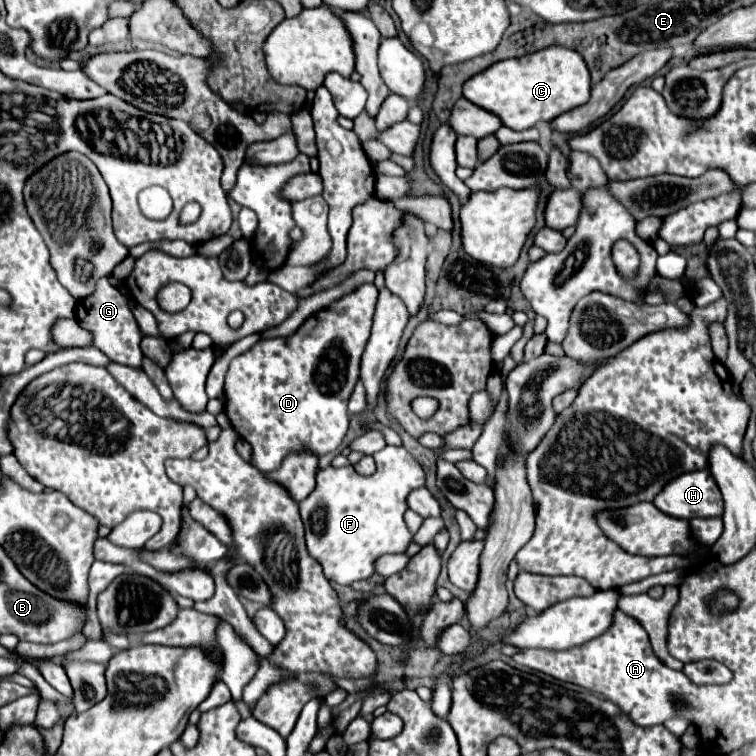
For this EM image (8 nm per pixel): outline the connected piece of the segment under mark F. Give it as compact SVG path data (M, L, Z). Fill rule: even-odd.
M386 446L374 454L376 472L372 476L357 476L352 465L334 468L328 466L318 472L314 492L300 502L300 516L306 526L306 546L328 580L350 586L356 580L366 580L374 574L374 562L384 554L404 554L412 542L412 534L404 522L404 512L408 510L406 498L410 490L424 486L424 470L402 446Z

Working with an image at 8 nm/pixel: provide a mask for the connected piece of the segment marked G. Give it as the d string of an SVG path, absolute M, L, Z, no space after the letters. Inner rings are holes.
M108 278L98 280L96 292L78 304L76 316L78 316L80 326L94 334L92 346L100 348L108 358L112 358L118 364L124 364L130 368L142 368L142 358L144 358L144 354L140 350L142 332L130 310L130 300L128 300L128 296L124 296L120 292L120 288L112 286Z

